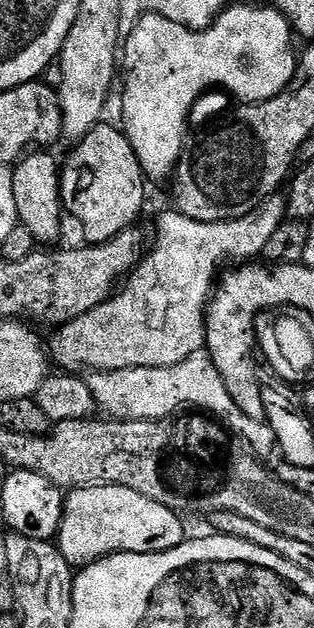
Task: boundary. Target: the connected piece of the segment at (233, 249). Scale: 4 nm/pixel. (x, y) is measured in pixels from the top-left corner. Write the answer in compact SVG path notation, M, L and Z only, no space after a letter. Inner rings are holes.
M280 195L267 197L250 215L218 223L202 223L182 212L171 212L157 219L156 242L151 242L140 264L113 297L55 330L50 357L64 368L61 370L80 375L85 371L161 369L174 367L201 352L206 345L208 306L222 270L228 267L223 265L259 258L274 231L284 224L288 202Z

